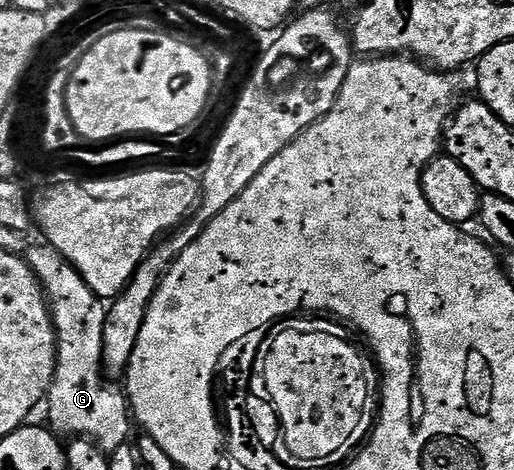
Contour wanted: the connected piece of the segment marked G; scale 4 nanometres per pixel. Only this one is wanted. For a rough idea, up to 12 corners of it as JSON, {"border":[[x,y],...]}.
{"border":[[54,247],[26,261],[56,329],[46,399],[57,435],[105,454],[129,441],[125,391],[106,377],[108,311]]}

